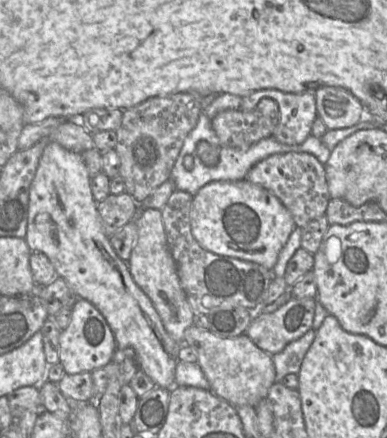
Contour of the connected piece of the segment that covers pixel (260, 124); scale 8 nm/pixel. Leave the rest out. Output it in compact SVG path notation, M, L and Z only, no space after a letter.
M263 98L251 111L221 111L211 119L211 124L222 146L247 149L261 139L272 137L279 120L278 104Z

